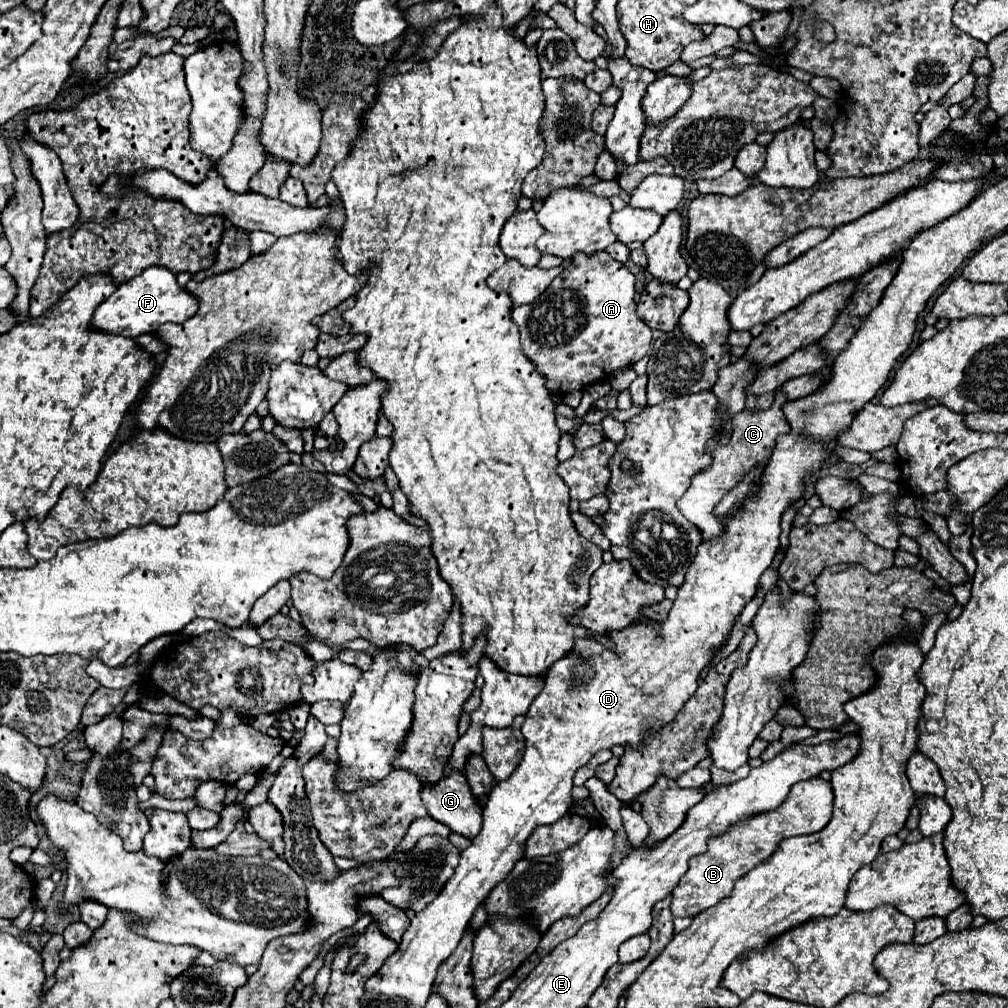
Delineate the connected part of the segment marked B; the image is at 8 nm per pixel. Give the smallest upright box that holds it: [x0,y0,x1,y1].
[673,777,833,917]

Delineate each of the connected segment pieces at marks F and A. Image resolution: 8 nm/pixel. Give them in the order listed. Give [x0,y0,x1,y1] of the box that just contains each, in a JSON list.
[[93,267,197,337],[511,253,653,393]]

